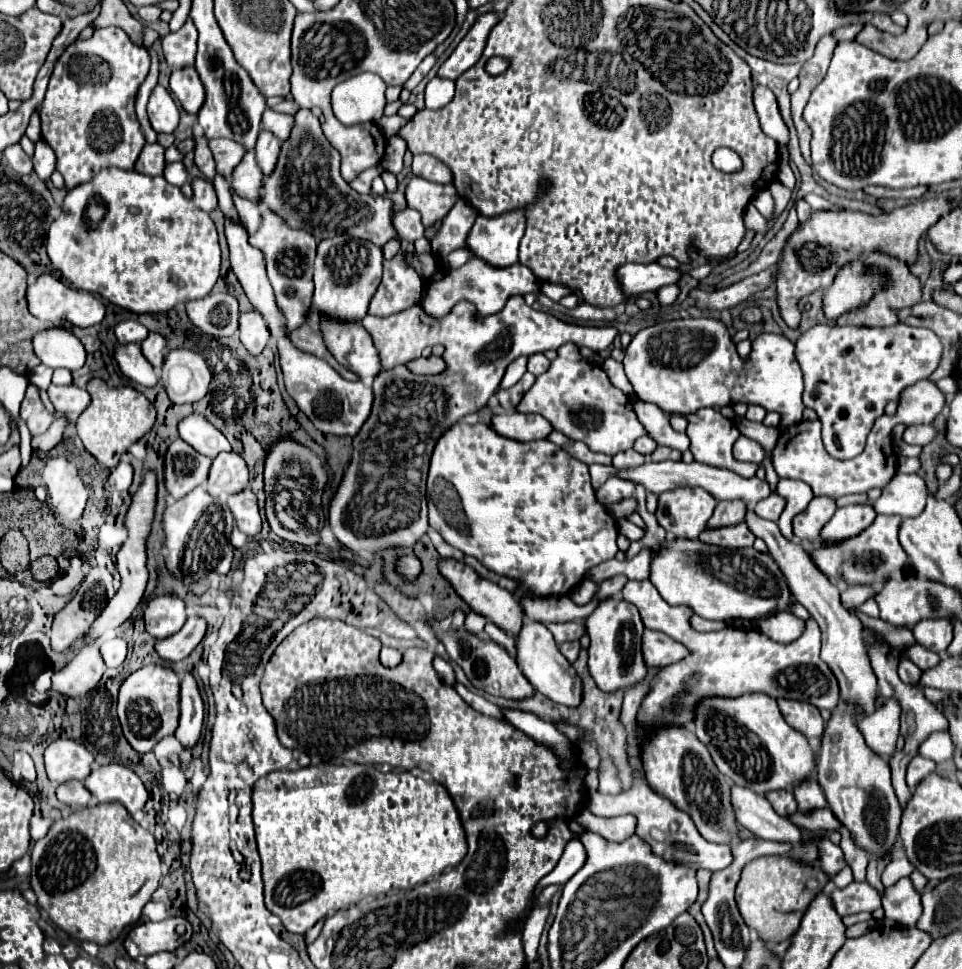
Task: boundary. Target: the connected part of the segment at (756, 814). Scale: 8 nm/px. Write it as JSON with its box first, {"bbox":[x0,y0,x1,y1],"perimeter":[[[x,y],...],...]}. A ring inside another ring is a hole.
{"bbox":[731,786,801,844],"perimeter":[[[733,786],[731,802],[739,824],[749,832],[753,832],[755,838],[771,842],[787,842],[787,844],[801,842],[801,828],[795,826],[791,820],[779,816],[769,806],[765,796],[759,796],[753,790],[741,786]]]}

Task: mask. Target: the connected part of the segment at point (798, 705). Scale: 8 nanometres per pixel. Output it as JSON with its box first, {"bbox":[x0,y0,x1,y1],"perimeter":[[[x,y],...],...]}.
{"bbox":[777,700,823,738],"perimeter":[[[777,700],[779,710],[785,718],[785,722],[805,734],[807,738],[821,738],[823,734],[823,718],[819,710],[807,702],[797,702],[797,700]]]}

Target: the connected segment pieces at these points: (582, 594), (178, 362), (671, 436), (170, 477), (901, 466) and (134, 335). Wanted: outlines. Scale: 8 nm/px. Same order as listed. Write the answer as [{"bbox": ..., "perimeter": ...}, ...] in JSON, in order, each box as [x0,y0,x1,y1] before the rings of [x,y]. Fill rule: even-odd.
[{"bbox":[569,578,597,606],"perimeter":[[[587,578],[587,580],[583,580],[579,586],[573,588],[573,592],[569,594],[569,598],[571,598],[573,602],[577,602],[579,606],[583,606],[583,604],[589,604],[589,600],[591,600],[595,594],[597,594],[597,584]]]},{"bbox":[161,350,211,404],"perimeter":[[[169,350],[161,368],[161,382],[175,404],[193,404],[209,392],[211,370],[193,350]]]},{"bbox":[633,400,689,452],"perimeter":[[[633,400],[633,410],[635,410],[639,422],[649,432],[649,436],[659,446],[669,446],[669,448],[675,448],[679,452],[689,450],[689,438],[687,438],[687,434],[677,434],[671,428],[669,418],[665,416],[665,412],[657,410],[655,404],[647,404],[647,402],[641,402],[641,400]]]},{"bbox":[165,440,211,500],"perimeter":[[[175,440],[165,456],[165,488],[179,500],[189,494],[195,486],[205,484],[209,476],[211,458],[195,452],[187,442]]]},{"bbox":[897,456,921,474],"perimeter":[[[901,456],[899,462],[897,462],[897,472],[903,472],[903,474],[915,474],[919,468],[921,468],[919,458],[905,458],[905,456]]]},{"bbox":[115,320,149,344],"perimeter":[[[123,320],[115,326],[115,336],[121,344],[127,344],[127,342],[141,342],[145,340],[149,334],[149,330],[139,324],[137,320]]]}]

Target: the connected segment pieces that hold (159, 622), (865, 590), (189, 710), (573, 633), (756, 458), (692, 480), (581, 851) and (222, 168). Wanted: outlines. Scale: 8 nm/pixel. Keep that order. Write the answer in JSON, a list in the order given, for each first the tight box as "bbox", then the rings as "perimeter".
[{"bbox":[145,596,185,640],"perimeter":[[[155,596],[145,608],[145,628],[157,640],[179,632],[185,620],[185,602],[177,596]]]},{"bbox":[841,586,875,608],"perimeter":[[[847,586],[841,592],[841,604],[845,608],[855,608],[855,606],[863,604],[871,596],[875,596],[875,592],[873,592],[871,586]]]},{"bbox":[175,674,205,748],"perimeter":[[[185,674],[181,682],[181,718],[175,736],[185,748],[191,748],[201,734],[201,724],[205,716],[205,706],[199,688],[191,674]]]},{"bbox":[547,622,587,644],"perimeter":[[[561,622],[561,624],[549,624],[547,628],[551,630],[557,644],[565,640],[579,640],[583,634],[587,634],[585,622]]]},{"bbox":[733,436,765,466],"perimeter":[[[741,436],[733,446],[733,455],[739,461],[753,462],[753,464],[763,466],[765,448],[763,448],[759,442]]]},{"bbox":[589,460,771,504],"perimeter":[[[665,460],[665,462],[649,462],[649,464],[643,464],[639,468],[631,468],[631,470],[615,470],[613,466],[593,464],[593,466],[589,466],[589,472],[591,472],[593,488],[599,488],[609,476],[619,476],[619,478],[627,478],[627,480],[631,480],[635,484],[641,482],[649,492],[655,492],[655,494],[661,494],[661,492],[667,492],[667,490],[675,490],[675,488],[681,488],[681,486],[699,486],[703,490],[709,490],[709,494],[713,494],[713,498],[717,498],[717,500],[741,498],[747,504],[755,504],[755,502],[759,502],[759,500],[763,500],[763,498],[767,498],[771,494],[769,484],[765,480],[759,480],[757,476],[741,478],[739,474],[733,474],[731,470],[705,466],[705,464],[699,464],[699,462],[685,464],[681,460],[679,462]]]},{"bbox":[533,838,585,900],"perimeter":[[[571,838],[569,844],[565,846],[565,852],[563,852],[559,864],[555,866],[555,870],[553,870],[551,874],[543,876],[543,878],[539,880],[539,884],[535,886],[535,890],[533,890],[533,900],[541,894],[541,890],[543,890],[545,886],[549,886],[549,884],[565,884],[583,864],[585,864],[585,848],[583,848],[583,844],[579,842],[579,838]]]},{"bbox":[209,138,247,182],"perimeter":[[[217,138],[217,140],[211,140],[209,142],[209,148],[215,156],[215,162],[217,162],[217,172],[221,172],[221,176],[231,182],[231,174],[233,174],[233,168],[243,160],[243,156],[247,154],[245,148],[237,146],[237,142],[229,140],[229,138]]]}]

